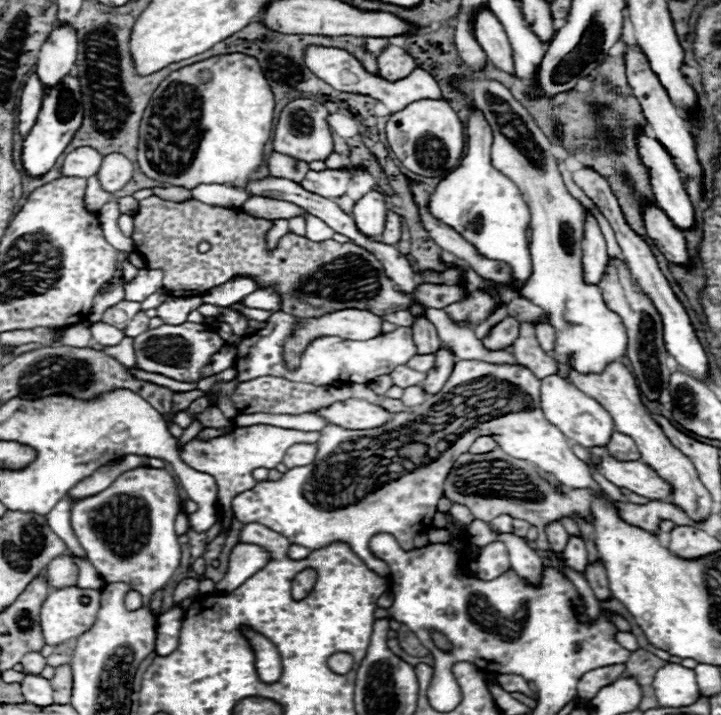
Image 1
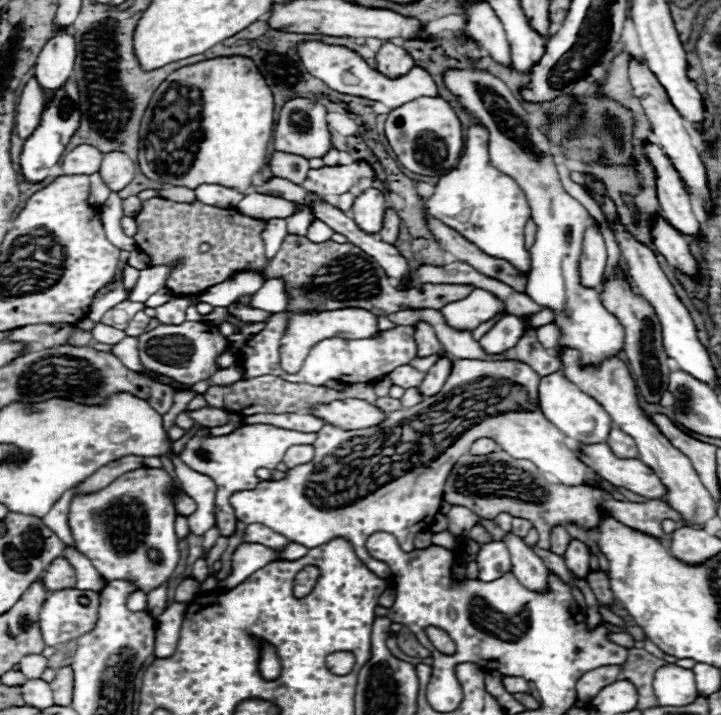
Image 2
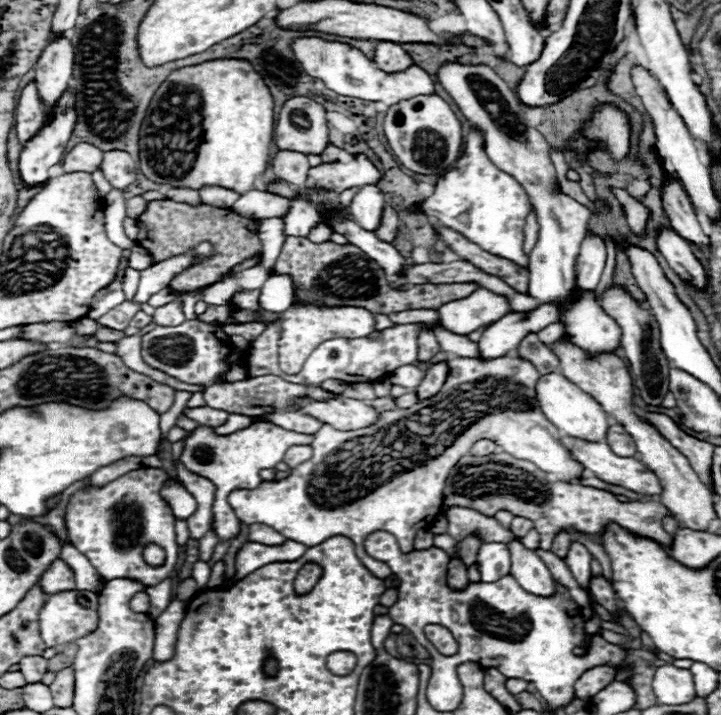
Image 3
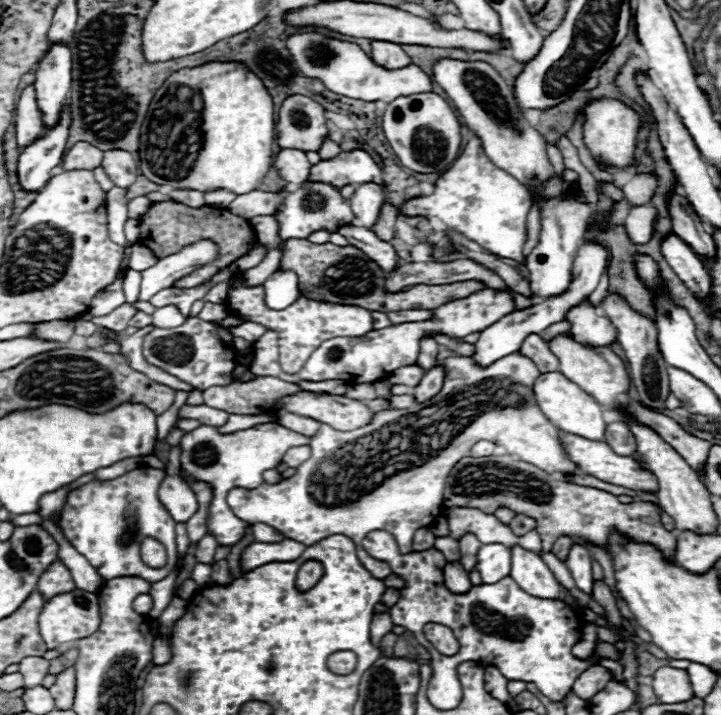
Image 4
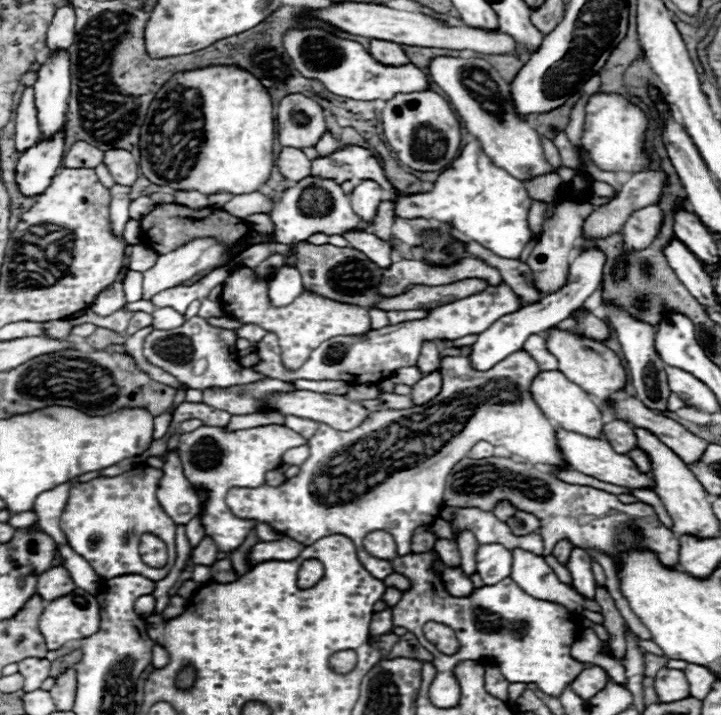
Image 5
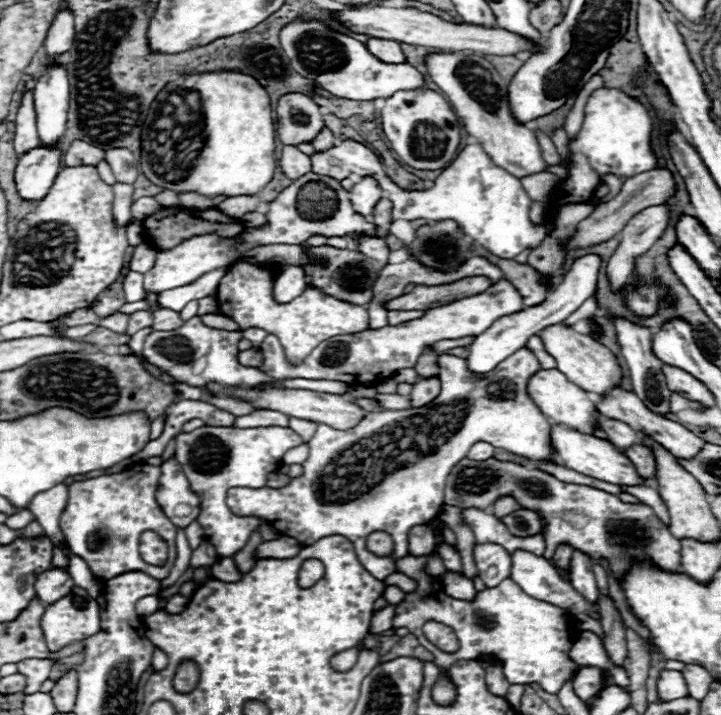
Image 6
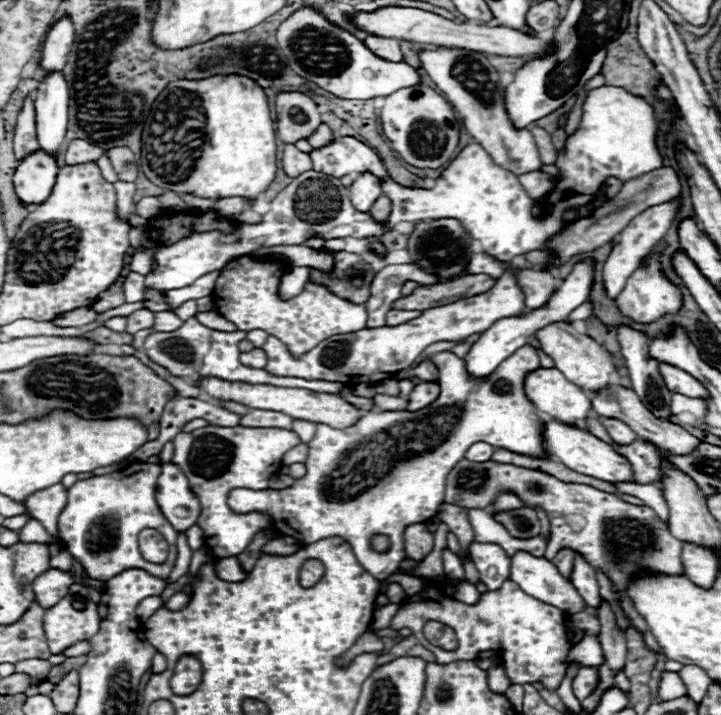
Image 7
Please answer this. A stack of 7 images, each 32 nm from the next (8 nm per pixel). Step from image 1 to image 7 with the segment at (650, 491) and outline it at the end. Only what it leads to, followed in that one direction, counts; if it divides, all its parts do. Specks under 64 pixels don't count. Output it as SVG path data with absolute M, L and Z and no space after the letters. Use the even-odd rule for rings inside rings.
M546 422L546 448L548 456L556 456L564 466L570 470L576 470L586 476L594 476L598 480L606 482L634 482L634 472L630 462L620 456L610 444L598 440L590 432L580 432L580 428L568 428L566 424L556 424L556 422Z

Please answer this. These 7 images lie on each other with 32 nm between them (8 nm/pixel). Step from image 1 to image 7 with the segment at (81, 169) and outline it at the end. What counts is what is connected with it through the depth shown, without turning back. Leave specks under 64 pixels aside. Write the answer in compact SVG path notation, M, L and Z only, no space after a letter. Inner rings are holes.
M72 140L68 150L66 150L64 162L68 166L72 166L72 164L86 164L86 162L98 162L98 158L102 154L104 152L100 148L96 148L94 144L88 144L84 140Z

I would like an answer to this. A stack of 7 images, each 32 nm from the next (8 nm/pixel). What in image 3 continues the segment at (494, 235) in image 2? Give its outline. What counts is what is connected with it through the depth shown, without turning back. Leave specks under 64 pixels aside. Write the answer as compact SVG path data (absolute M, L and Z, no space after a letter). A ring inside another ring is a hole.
M470 130L464 152L456 166L440 176L436 184L436 192L422 202L422 212L426 216L438 218L444 226L460 232L474 244L478 244L484 252L494 254L498 258L512 260L520 268L528 268L528 254L524 252L524 224L526 216L530 214L530 202L506 172L500 172L492 166L486 150L484 150L484 136L478 130Z

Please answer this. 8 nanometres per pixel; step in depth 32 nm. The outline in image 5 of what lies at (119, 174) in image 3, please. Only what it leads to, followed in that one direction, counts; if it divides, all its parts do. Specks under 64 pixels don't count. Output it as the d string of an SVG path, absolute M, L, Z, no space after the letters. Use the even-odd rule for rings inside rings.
M108 150L104 152L104 164L108 166L112 178L116 184L122 186L132 186L138 176L138 164L132 158L128 150Z

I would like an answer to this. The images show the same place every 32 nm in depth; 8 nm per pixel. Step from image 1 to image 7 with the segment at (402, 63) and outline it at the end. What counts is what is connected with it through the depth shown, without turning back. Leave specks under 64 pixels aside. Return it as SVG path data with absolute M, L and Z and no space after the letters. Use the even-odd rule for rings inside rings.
M368 36L364 40L364 44L370 48L372 54L380 56L382 60L388 60L388 62L402 62L404 60L398 40L380 40L380 36Z

